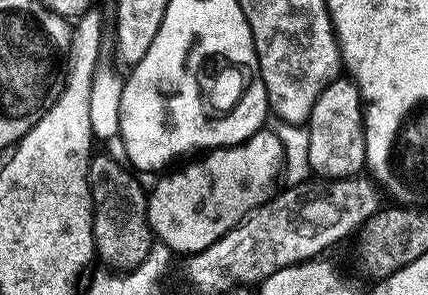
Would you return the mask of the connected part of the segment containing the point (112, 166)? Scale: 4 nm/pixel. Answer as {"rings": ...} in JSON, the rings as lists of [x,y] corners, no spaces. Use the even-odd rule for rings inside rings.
{"rings":[[[97,153],[89,161],[89,192],[93,198],[93,249],[98,260],[102,259],[111,266],[108,268],[128,273],[148,257],[149,250],[155,245],[155,236],[153,228],[149,226],[147,192],[140,187],[136,174],[118,159]]]}

